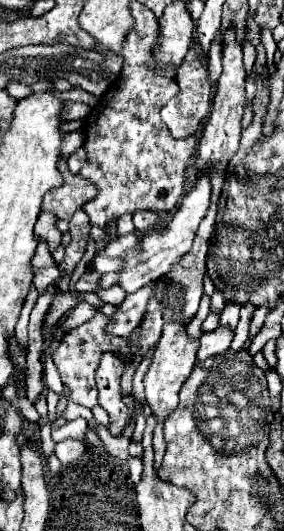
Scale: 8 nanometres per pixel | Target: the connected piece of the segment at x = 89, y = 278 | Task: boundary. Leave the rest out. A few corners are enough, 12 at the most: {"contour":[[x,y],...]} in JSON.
{"contour":[[85,269],[81,281],[75,283],[77,291],[97,291],[95,271]]}

